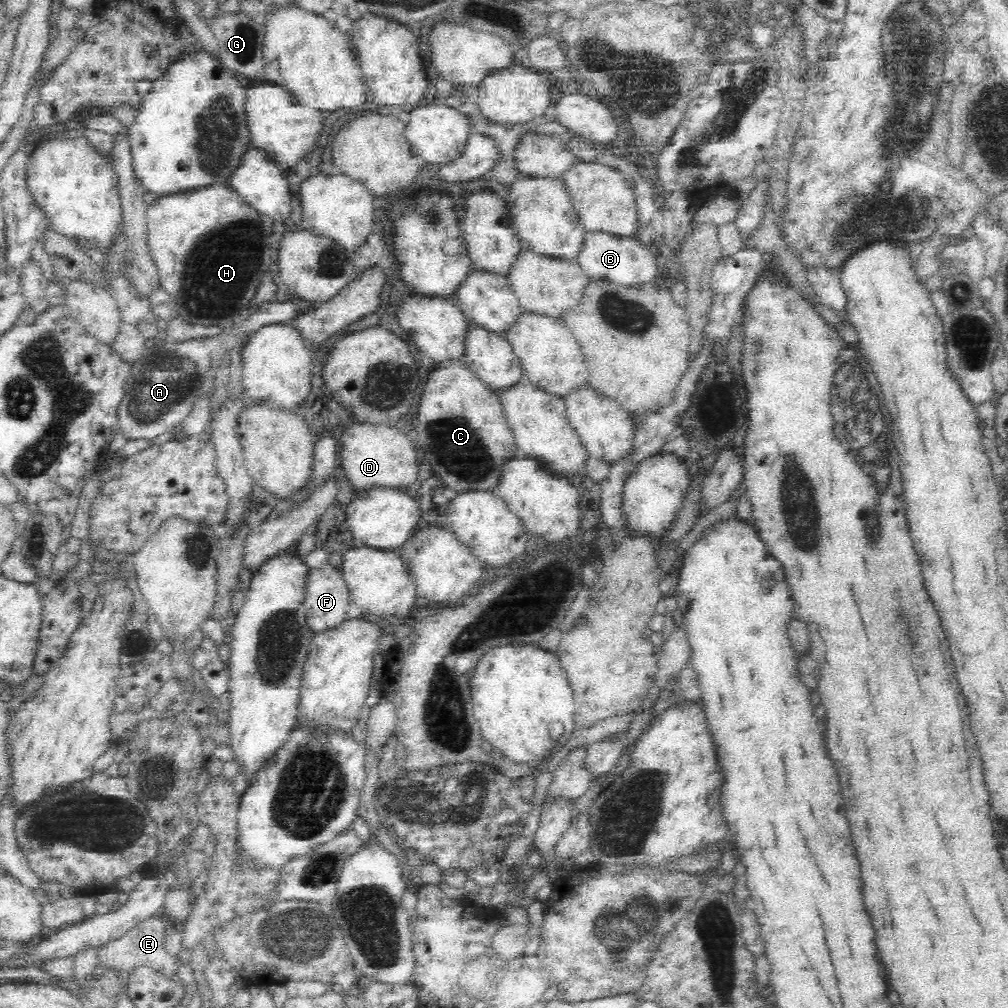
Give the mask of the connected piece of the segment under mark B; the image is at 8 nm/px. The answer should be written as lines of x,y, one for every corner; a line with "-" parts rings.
586,232
584,244
576,258
589,280
594,282
617,282
620,286
632,287
646,283
658,283
662,272
658,270
656,258
648,245
637,237
622,238
611,233

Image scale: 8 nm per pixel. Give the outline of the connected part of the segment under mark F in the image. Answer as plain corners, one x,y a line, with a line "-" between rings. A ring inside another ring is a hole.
334,564
310,569
306,577
303,606
314,635
343,624
354,613
344,577

